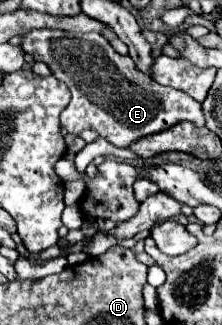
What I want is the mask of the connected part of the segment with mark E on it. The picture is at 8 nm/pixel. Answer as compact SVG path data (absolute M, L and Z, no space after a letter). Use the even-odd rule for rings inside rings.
M34 28L22 32L20 46L34 60L48 64L52 74L70 88L70 106L60 114L60 124L68 134L80 136L84 130L94 130L114 146L128 148L134 140L166 130L182 120L204 126L200 102L176 88L152 80L136 68L130 56L120 56L108 46L108 40L98 32L74 34L56 28Z

